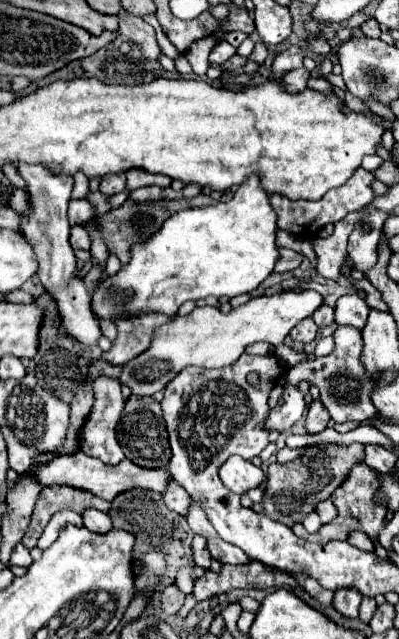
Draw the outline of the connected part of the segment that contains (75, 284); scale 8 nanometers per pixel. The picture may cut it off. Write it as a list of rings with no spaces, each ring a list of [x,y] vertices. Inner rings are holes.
[[[18,166],[18,172],[24,176],[28,182],[28,194],[30,194],[30,204],[34,206],[28,214],[22,216],[22,232],[32,244],[32,250],[36,252],[38,258],[38,278],[46,294],[50,294],[56,302],[58,314],[60,314],[60,326],[58,332],[72,338],[74,342],[82,346],[98,346],[98,340],[102,336],[98,318],[90,310],[90,292],[84,286],[84,278],[78,276],[76,268],[76,256],[74,250],[68,242],[70,234],[70,224],[68,224],[68,202],[70,202],[70,192],[72,192],[72,176],[60,174],[54,176],[42,166]]]

